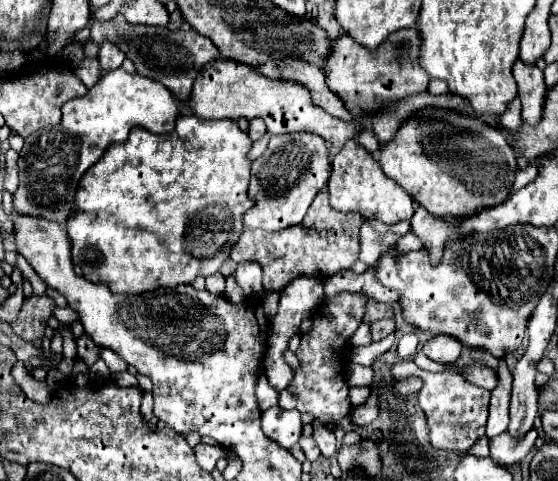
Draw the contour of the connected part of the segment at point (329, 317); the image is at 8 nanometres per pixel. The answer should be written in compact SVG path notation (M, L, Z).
M340 296L340 300L324 300L322 306L314 314L314 326L310 332L302 334L300 348L296 352L298 360L302 362L300 370L294 370L294 380L288 386L298 398L298 410L310 412L316 416L314 422L314 440L318 442L324 456L334 456L338 450L338 440L332 430L324 426L324 422L340 422L350 410L350 396L348 384L344 378L344 338L352 336L362 322L364 296Z

